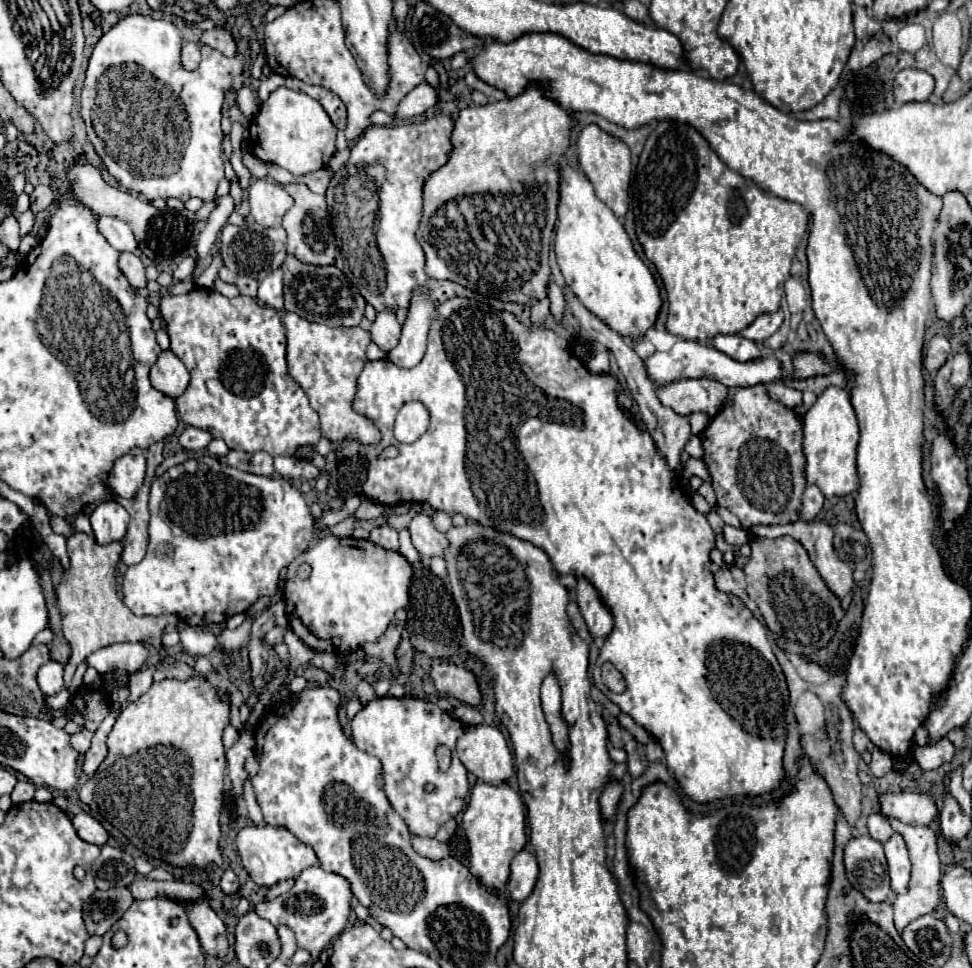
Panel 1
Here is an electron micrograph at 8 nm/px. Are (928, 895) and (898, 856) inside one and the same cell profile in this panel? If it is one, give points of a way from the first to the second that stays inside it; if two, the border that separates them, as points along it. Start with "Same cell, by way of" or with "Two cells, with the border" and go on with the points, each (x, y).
Two cells, with the border (894, 833), (901, 834), (903, 840), (905, 840), (905, 844), (907, 845), (909, 851), (910, 861), (912, 862), (911, 879), (907, 893), (894, 896)

